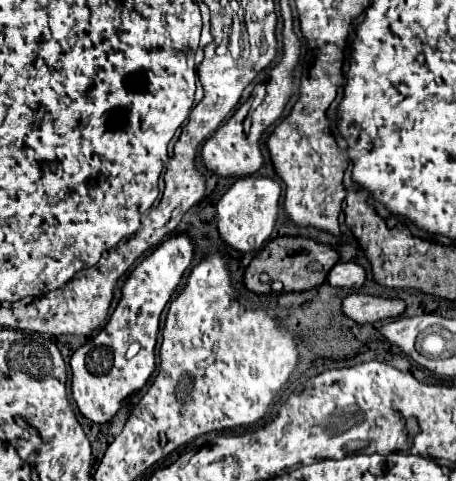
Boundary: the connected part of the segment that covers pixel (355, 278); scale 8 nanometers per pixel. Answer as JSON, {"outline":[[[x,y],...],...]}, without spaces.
{"outline":[[[336,263],[326,279],[334,287],[356,287],[360,289],[366,281],[366,271],[358,263]]]}

